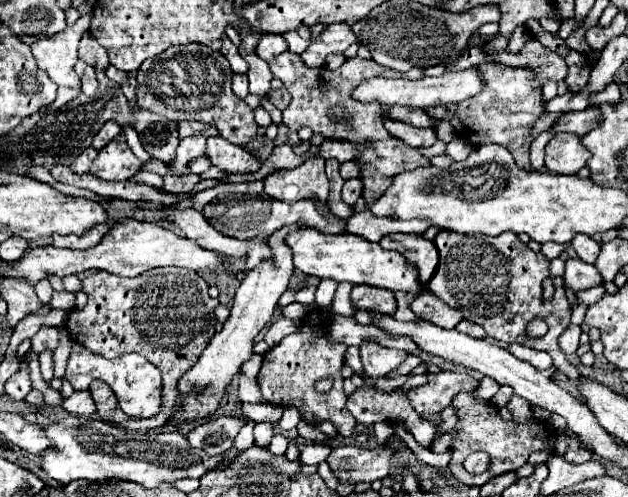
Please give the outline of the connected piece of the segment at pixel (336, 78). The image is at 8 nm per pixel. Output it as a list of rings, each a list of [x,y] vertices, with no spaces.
[[[285,51],[279,57],[269,61],[271,73],[283,81],[287,91],[291,93],[291,103],[283,111],[283,123],[291,131],[299,131],[301,127],[309,127],[313,133],[323,135],[325,139],[337,139],[337,141],[349,141],[349,143],[379,143],[389,139],[391,135],[383,127],[381,121],[381,109],[379,103],[361,103],[351,99],[351,91],[365,79],[371,77],[405,77],[405,79],[421,79],[423,69],[411,69],[407,73],[399,73],[387,67],[377,65],[373,59],[363,61],[359,57],[347,59],[337,71],[329,71],[325,67],[307,67],[299,55]]]

